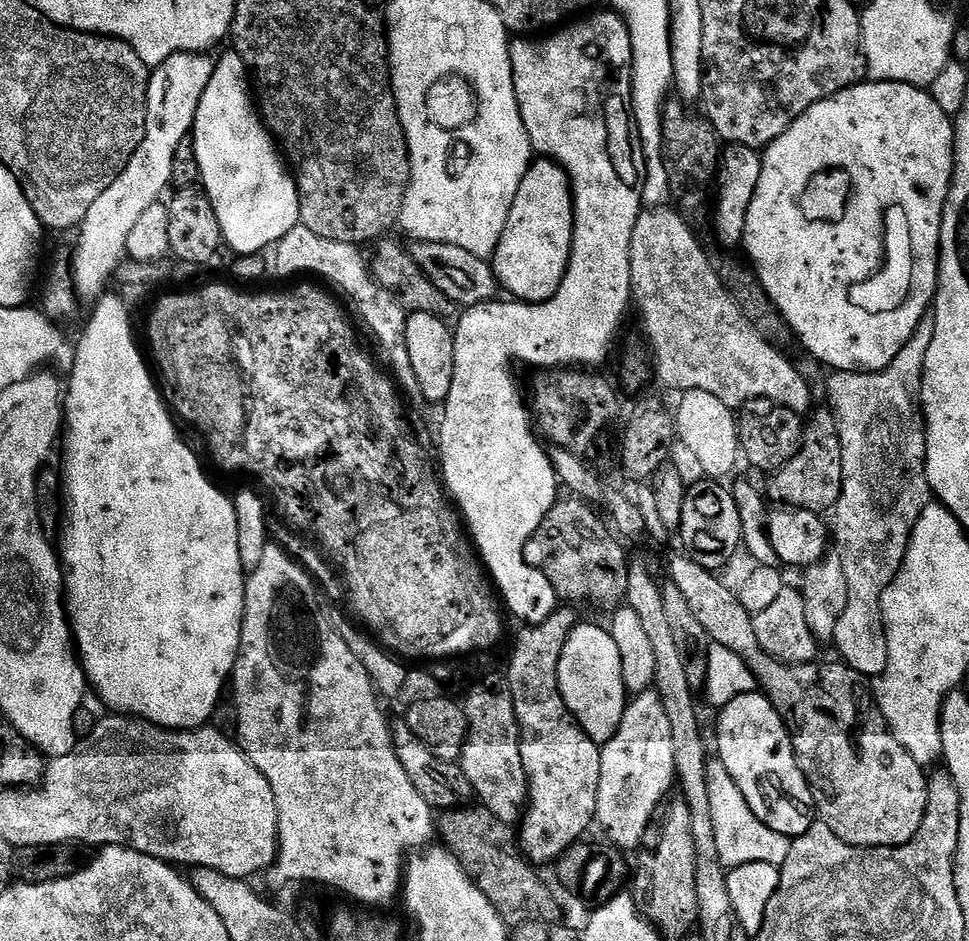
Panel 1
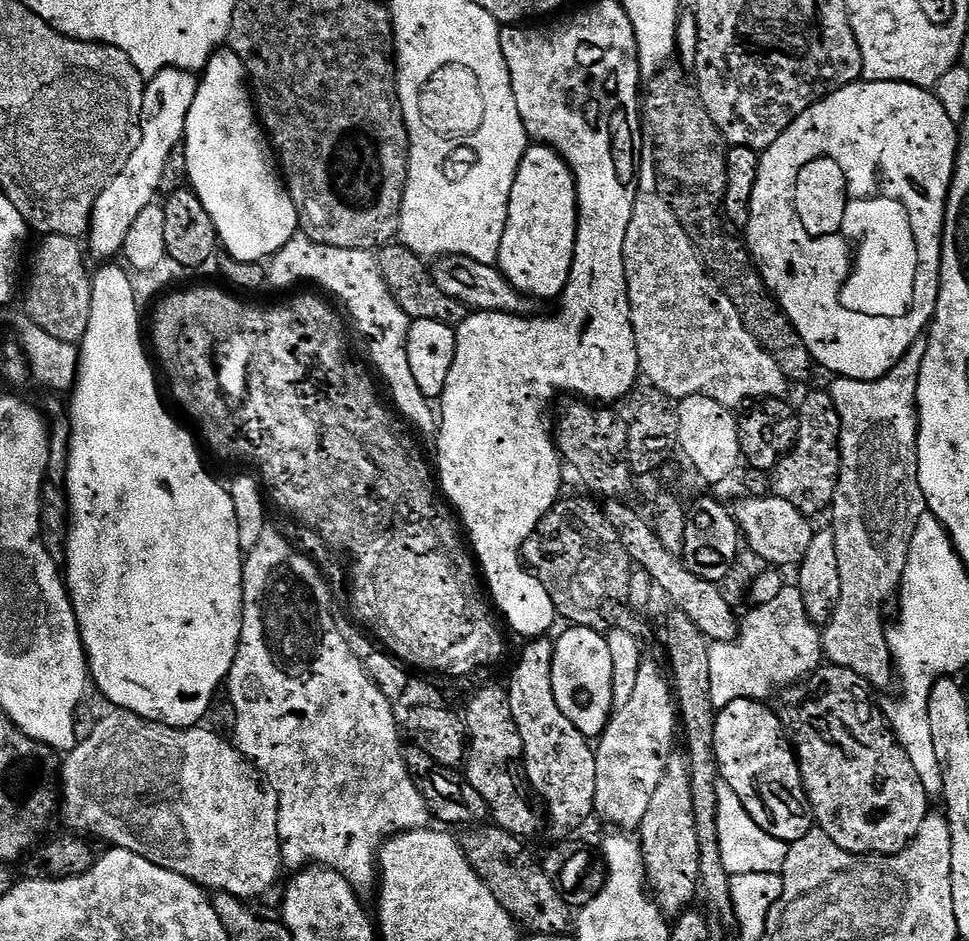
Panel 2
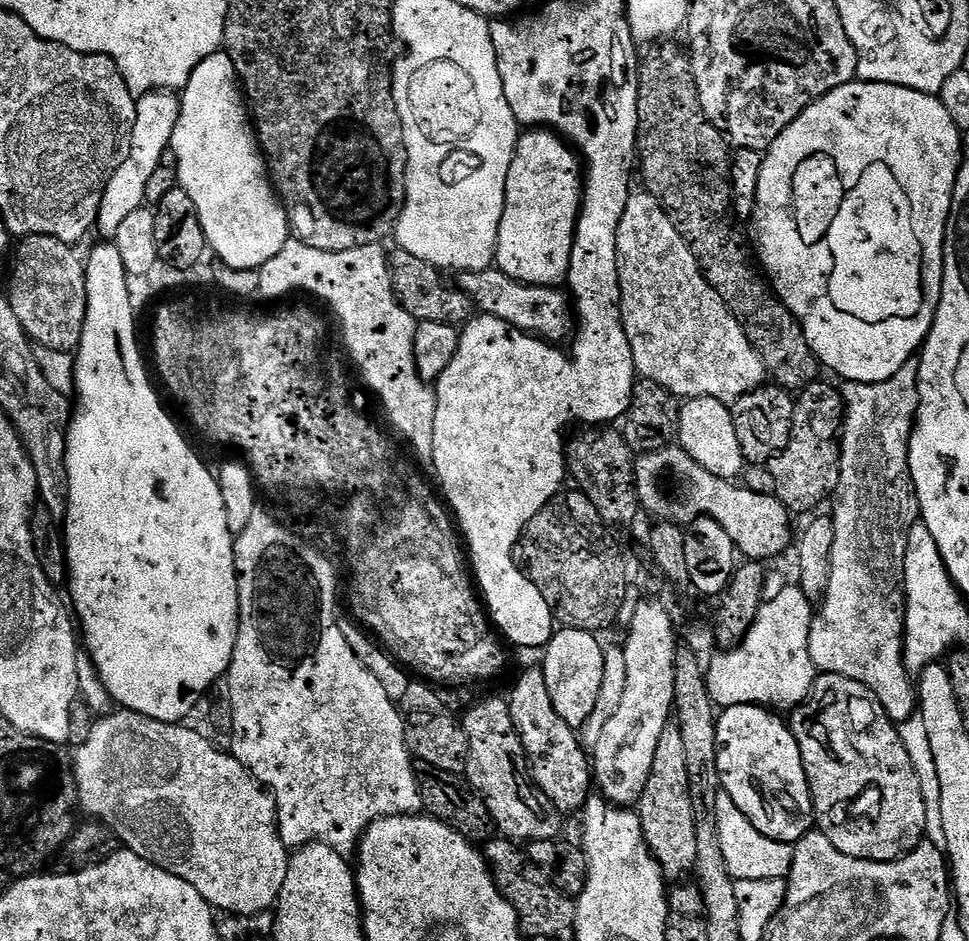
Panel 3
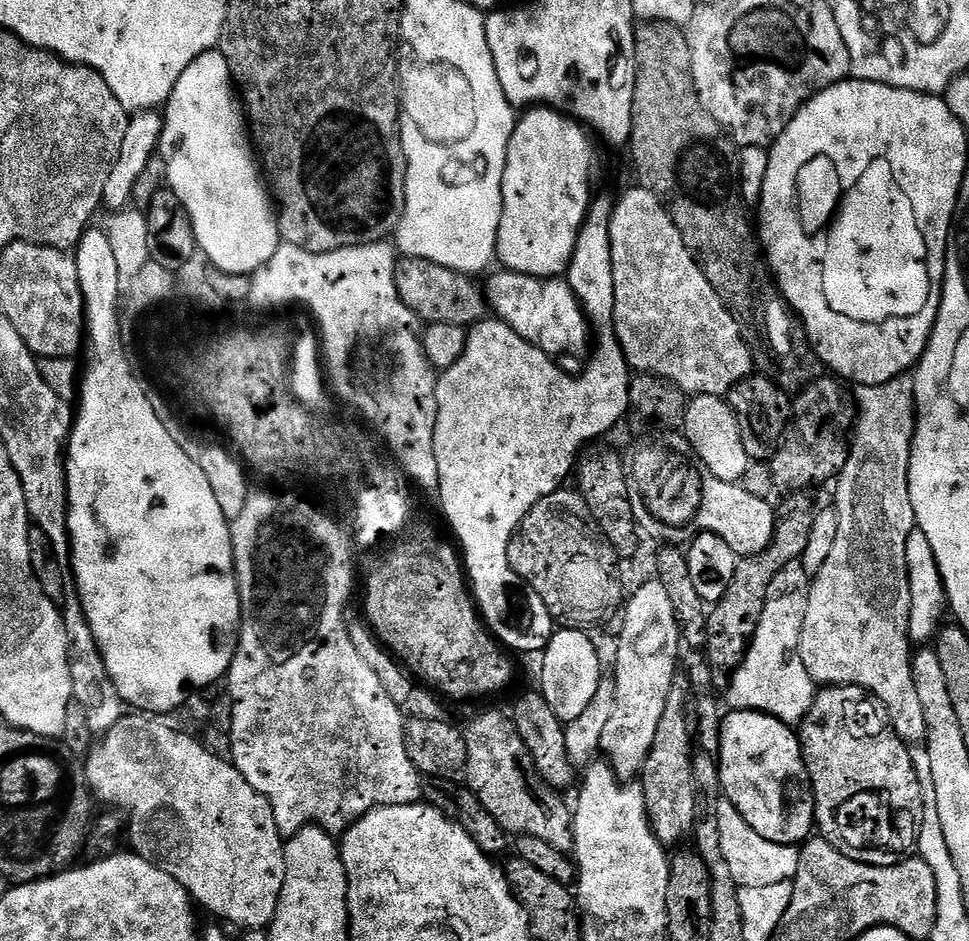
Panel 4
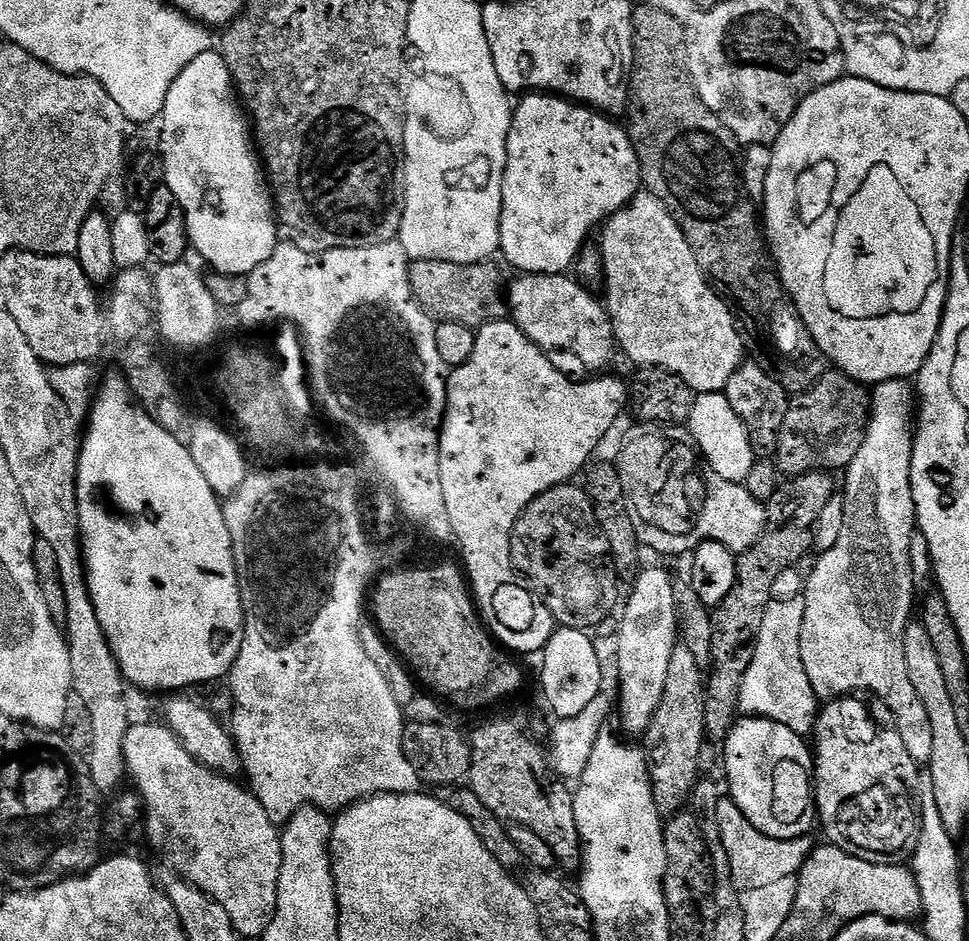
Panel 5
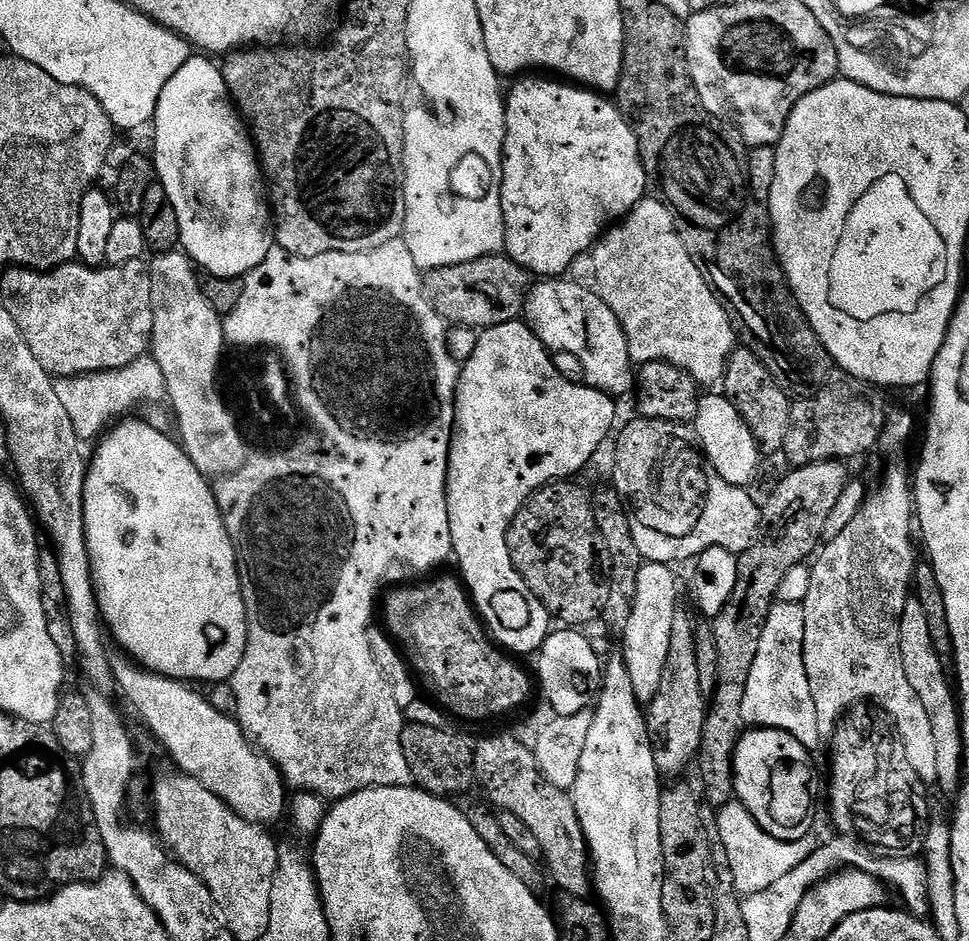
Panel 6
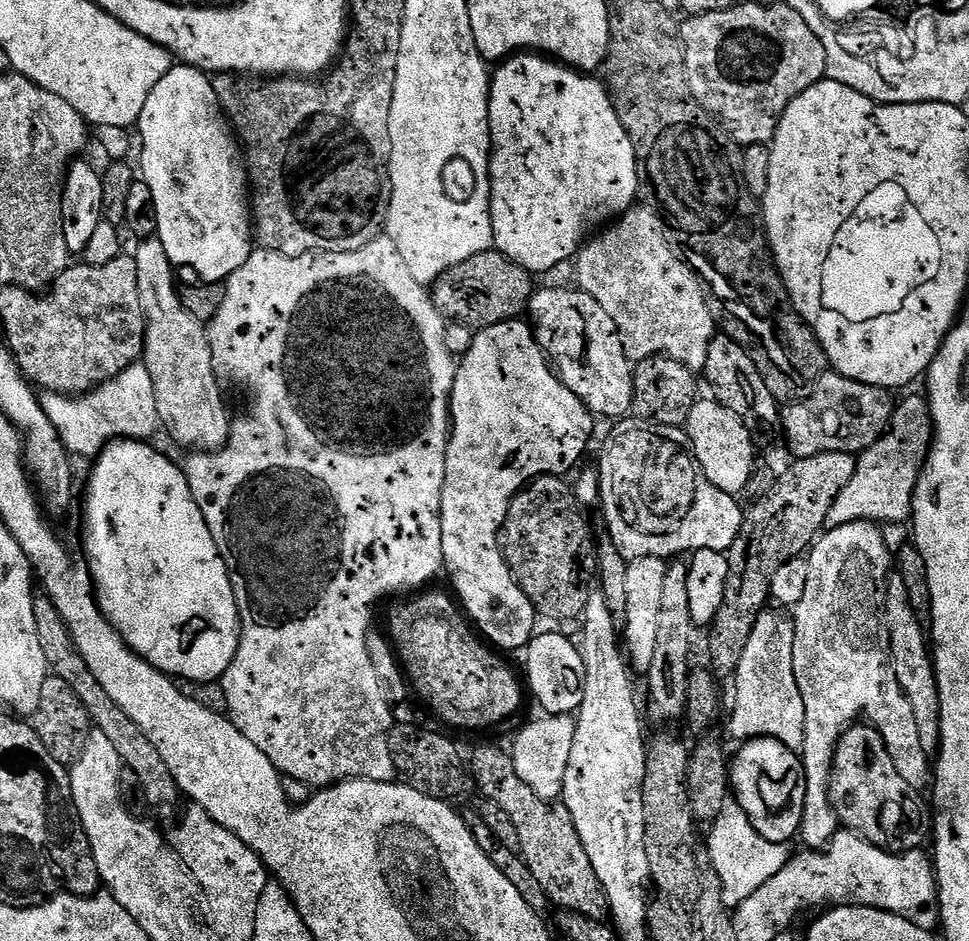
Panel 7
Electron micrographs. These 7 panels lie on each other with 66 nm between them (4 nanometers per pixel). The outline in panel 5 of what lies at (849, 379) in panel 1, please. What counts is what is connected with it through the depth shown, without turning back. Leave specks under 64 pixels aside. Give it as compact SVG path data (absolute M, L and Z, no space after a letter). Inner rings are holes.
M887 380L875 385L871 389L872 406L868 417L868 432L864 435L862 450L858 450L856 457L850 461L844 476L844 525L842 534L838 534L838 542L830 550L819 553L816 565L812 568L812 573L807 573L806 583L803 585L804 605L806 614L802 622L802 666L806 666L806 678L810 678L810 686L814 694L824 702L837 696L849 694L869 694L873 692L877 701L887 704L891 710L896 728L902 734L902 742L905 743L906 750L910 756L919 764L929 763L933 756L934 734L931 733L930 718L927 717L926 706L918 698L918 693L910 683L910 673L906 671L906 650L904 649L904 635L908 629L912 616L912 603L916 600L916 587L918 581L912 574L912 563L910 562L910 542L912 535L917 532L916 507L914 506L914 494L912 493L912 442L914 439L914 405L917 403L918 396L914 391L913 385L908 380Z

